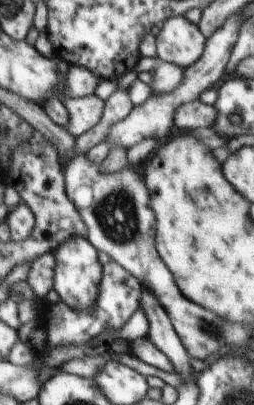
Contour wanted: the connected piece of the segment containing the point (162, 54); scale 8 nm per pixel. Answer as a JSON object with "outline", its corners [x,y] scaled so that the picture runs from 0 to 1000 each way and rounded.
{"outline":[[[728,40],[661,44],[630,67],[614,99],[618,136],[638,153],[732,170],[799,133],[815,91]]]}

